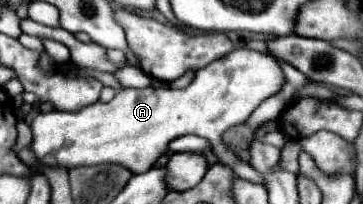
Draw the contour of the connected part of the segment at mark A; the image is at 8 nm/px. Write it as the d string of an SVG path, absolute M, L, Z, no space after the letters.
M235 49L229 55L209 63L207 67L199 69L195 73L195 79L191 81L189 87L175 91L175 89L123 89L119 91L109 103L93 103L81 111L75 113L65 113L65 111L49 111L49 113L39 113L33 123L33 143L31 143L31 151L33 157L37 159L37 163L41 167L81 167L81 165L101 165L101 163L121 163L123 167L127 167L133 173L145 173L149 171L159 155L163 155L167 151L167 145L183 135L199 135L209 139L209 143L215 149L215 155L229 165L237 177L265 185L265 179L261 173L255 173L255 169L251 169L245 163L235 163L235 157L227 153L225 145L219 145L221 135L239 123L245 123L249 119L249 115L259 107L261 101L265 101L267 97L275 95L285 83L285 75L283 69L279 65L277 59L273 59L267 53L259 53L259 51L245 51L245 49Z

